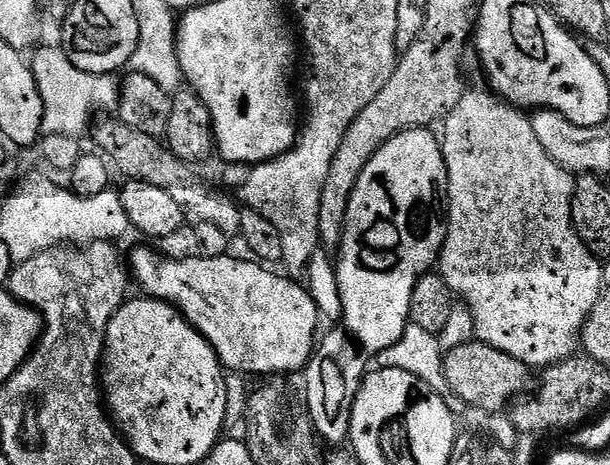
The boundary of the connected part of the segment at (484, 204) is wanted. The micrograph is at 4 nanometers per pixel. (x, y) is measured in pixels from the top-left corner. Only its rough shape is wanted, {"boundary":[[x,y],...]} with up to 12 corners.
{"boundary":[[496,93],[443,119],[439,275],[475,338],[574,357],[589,309],[533,238],[573,230],[574,179]]}

